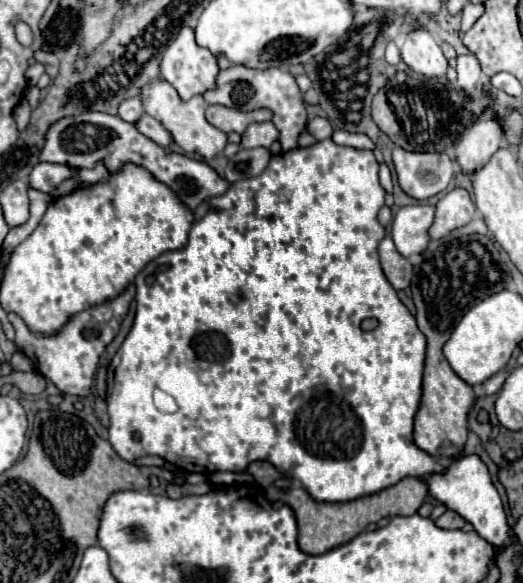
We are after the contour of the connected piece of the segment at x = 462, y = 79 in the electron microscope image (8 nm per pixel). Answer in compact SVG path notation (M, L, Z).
M472 52L456 56L456 72L458 72L458 80L456 80L458 88L462 88L468 96L472 96L482 74L478 58Z

